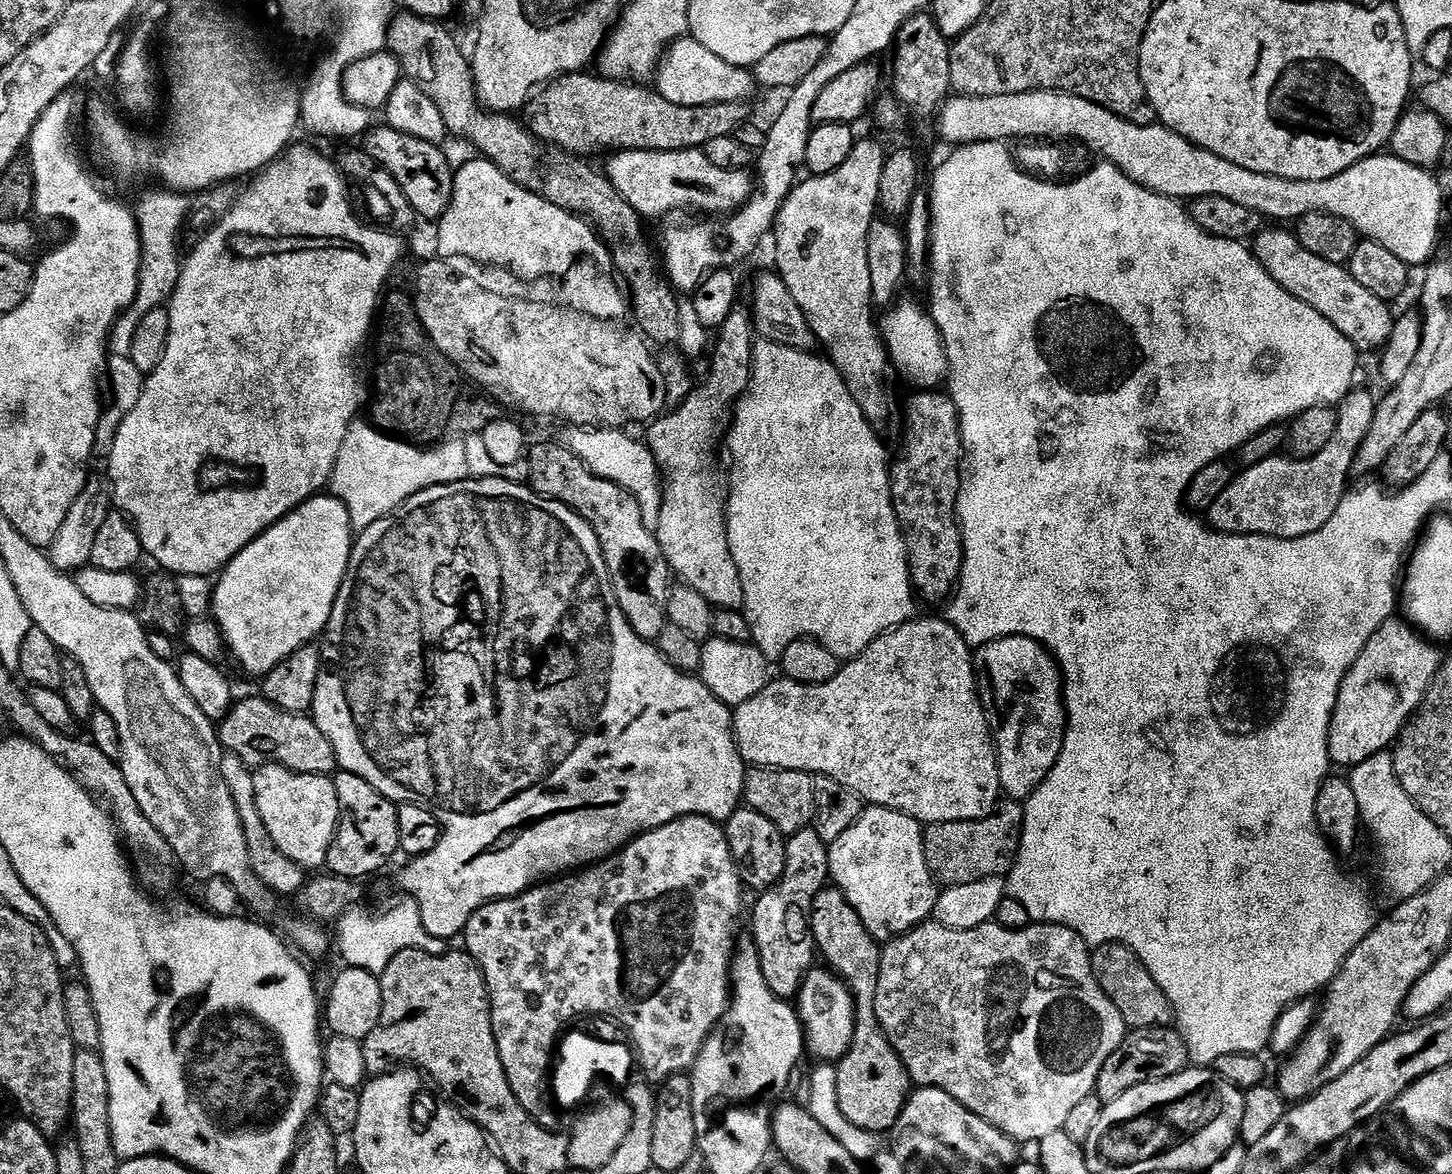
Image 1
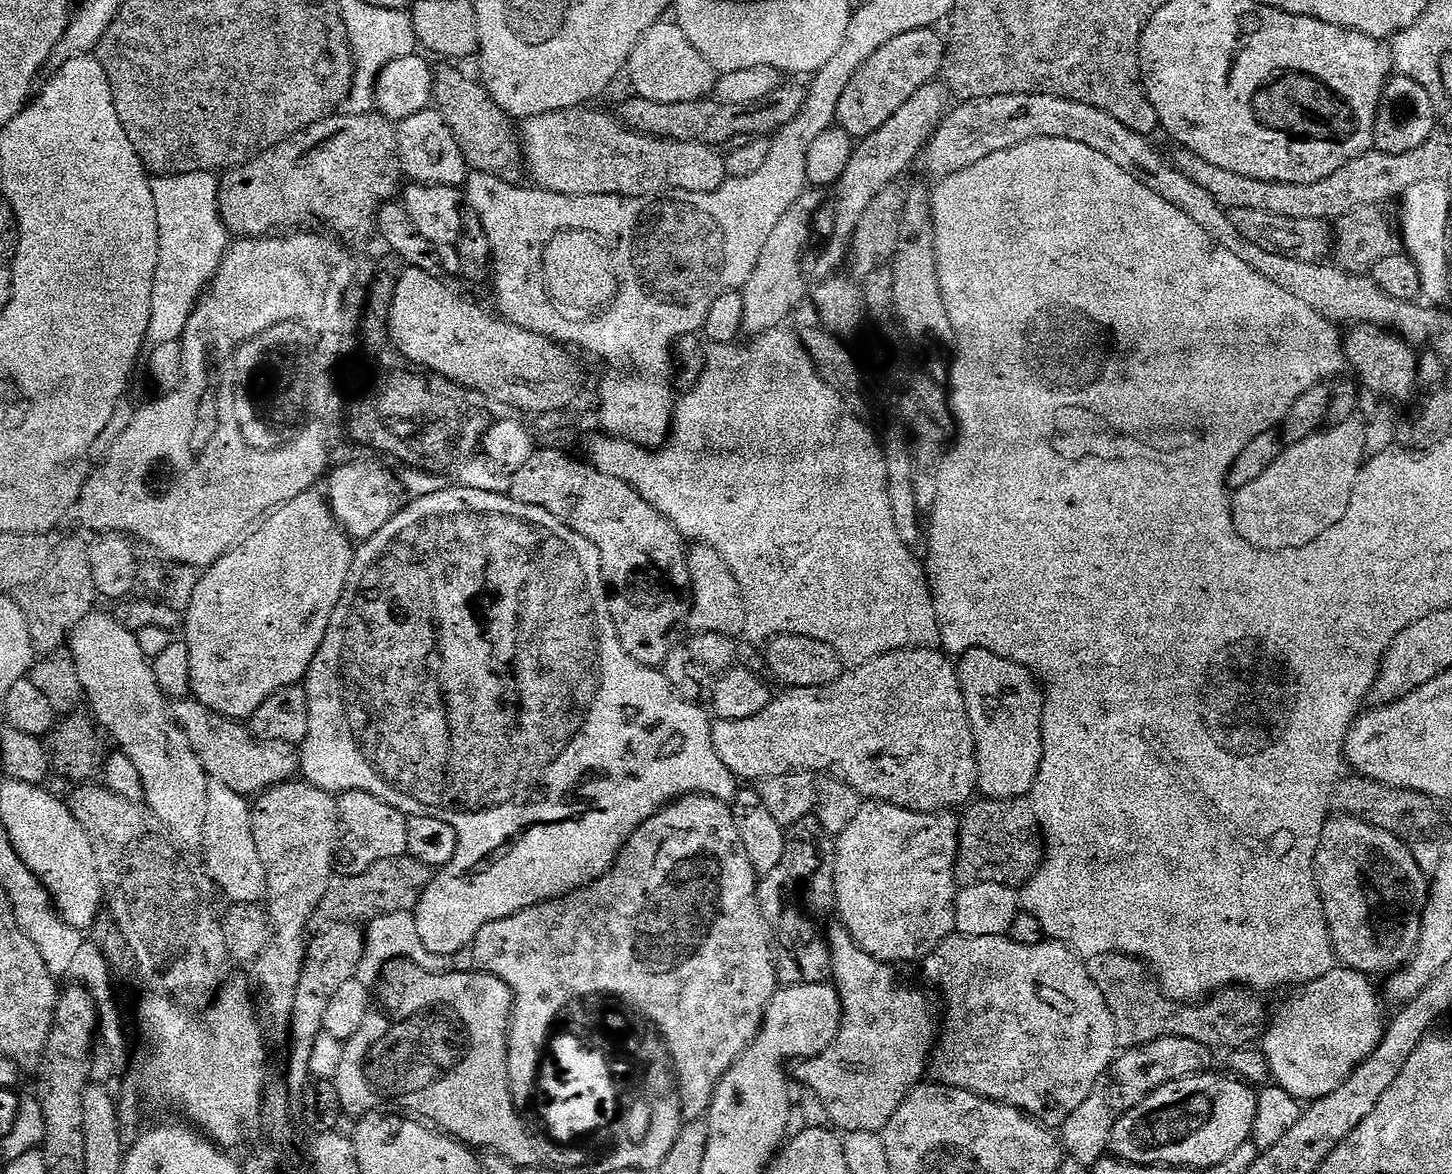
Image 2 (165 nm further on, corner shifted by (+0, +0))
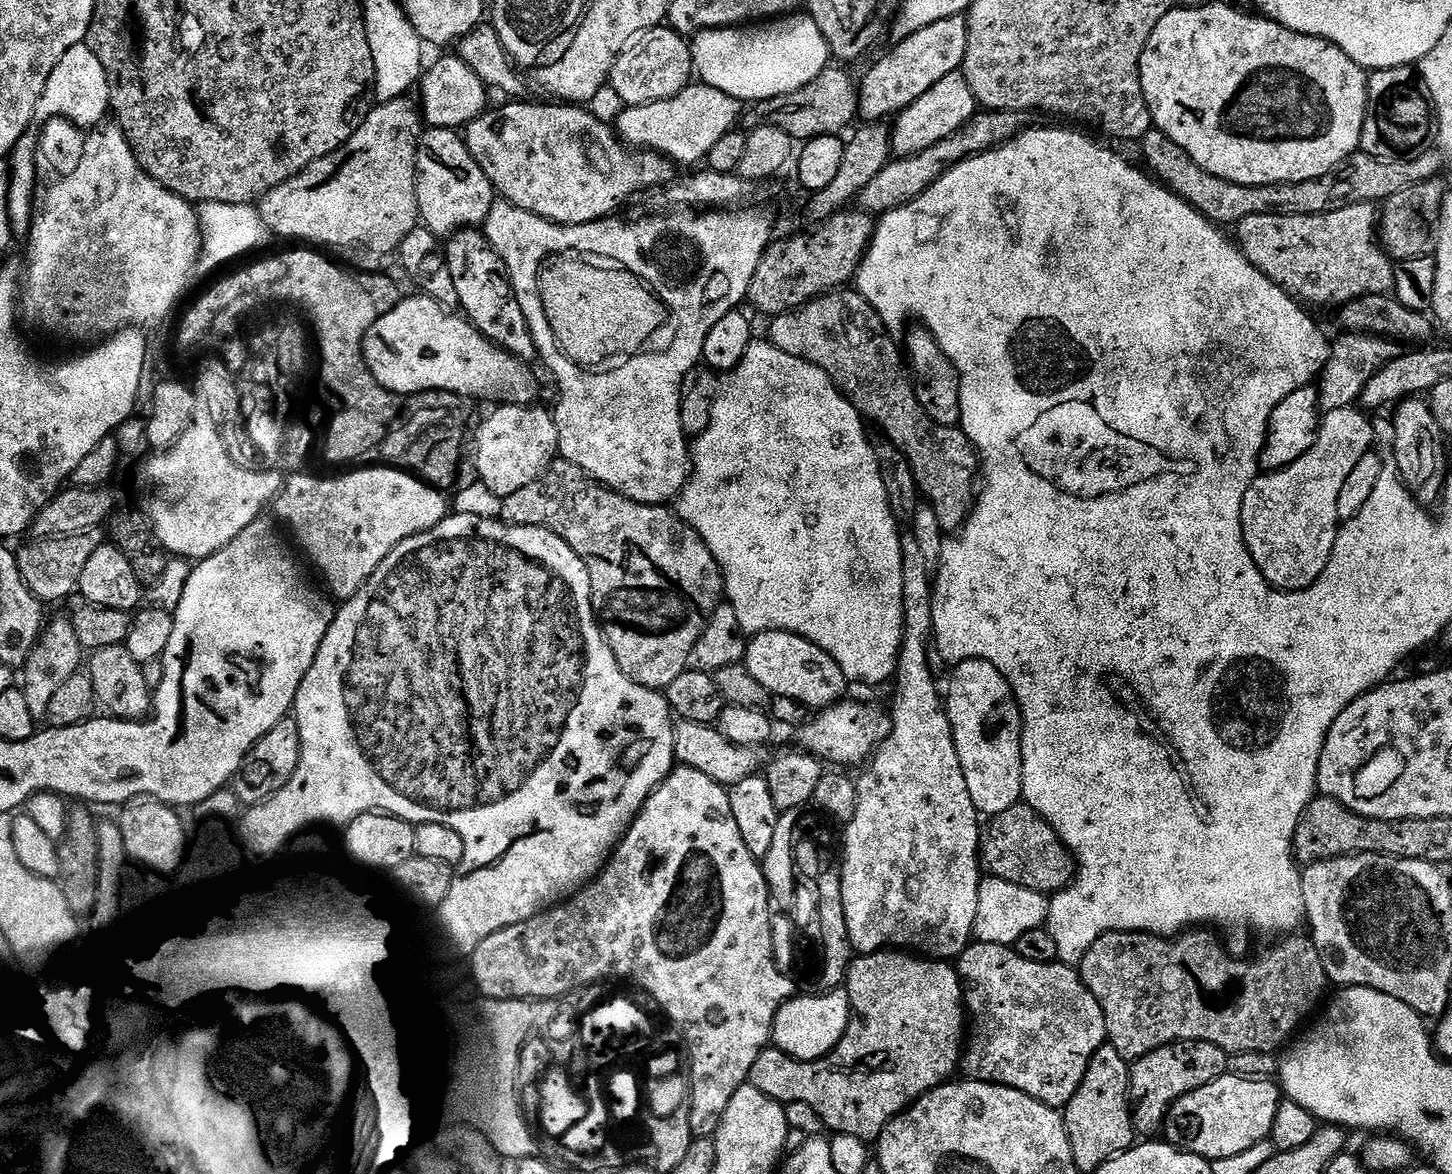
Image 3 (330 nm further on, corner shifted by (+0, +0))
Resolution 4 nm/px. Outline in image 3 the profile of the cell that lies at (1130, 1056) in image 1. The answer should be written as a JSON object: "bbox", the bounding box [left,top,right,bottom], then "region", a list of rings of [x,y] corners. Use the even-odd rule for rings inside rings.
{"bbox":[1128,1040,1229,1137],"region":[[[1183,1040],[1177,1044],[1162,1046],[1131,1061],[1128,1073],[1128,1102],[1132,1106],[1132,1124],[1136,1128],[1137,1137],[1159,1137],[1172,1104],[1178,1102],[1178,1098],[1225,1075],[1228,1072],[1229,1059],[1229,1053],[1214,1046],[1214,1042]]]}

